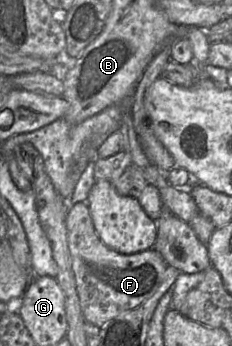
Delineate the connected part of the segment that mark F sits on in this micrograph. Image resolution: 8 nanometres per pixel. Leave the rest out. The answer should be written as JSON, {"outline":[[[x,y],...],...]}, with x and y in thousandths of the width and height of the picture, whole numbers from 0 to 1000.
{"outline":[[[371,584],[297,598],[284,656],[345,887],[375,931],[435,948],[504,913],[599,887],[668,850],[724,772],[668,720],[539,737],[461,714],[409,668]]]}

